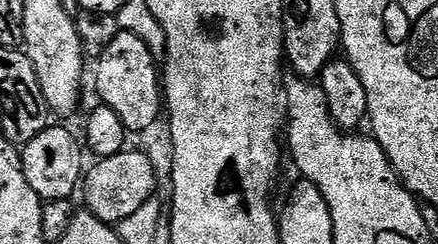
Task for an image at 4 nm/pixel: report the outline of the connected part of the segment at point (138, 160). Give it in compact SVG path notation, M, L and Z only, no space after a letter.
M123 151L95 160L94 166L87 168L84 173L84 193L86 189L85 208L96 219L106 225L116 227L124 219L136 215L144 203L155 196L154 188L158 185L158 177L154 174L154 165L146 153L130 153Z

